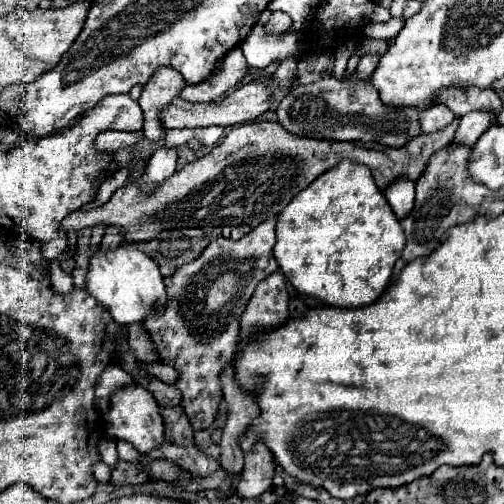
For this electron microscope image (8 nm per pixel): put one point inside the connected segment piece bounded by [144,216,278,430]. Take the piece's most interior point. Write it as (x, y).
(198, 333)

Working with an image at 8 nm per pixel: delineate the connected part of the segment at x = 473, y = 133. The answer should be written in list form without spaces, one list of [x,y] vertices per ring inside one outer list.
[[[472,112],[470,116],[462,116],[452,142],[456,146],[472,148],[474,140],[478,140],[478,134],[482,134],[486,128],[490,128],[490,116],[486,116],[484,112]]]

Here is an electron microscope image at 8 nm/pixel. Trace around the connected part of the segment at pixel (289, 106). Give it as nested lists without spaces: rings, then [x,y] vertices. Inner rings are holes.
[[[326,76],[314,84],[294,86],[278,104],[276,116],[276,122],[290,134],[318,140],[362,140],[402,146],[406,140],[420,134],[418,112],[390,112],[390,108],[382,108],[378,92],[370,88],[368,80],[348,84],[346,80]]]

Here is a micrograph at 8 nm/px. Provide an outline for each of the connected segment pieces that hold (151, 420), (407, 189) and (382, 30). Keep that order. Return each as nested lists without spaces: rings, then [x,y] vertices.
[[[128,388],[128,390],[118,390],[112,396],[112,406],[108,412],[108,424],[110,424],[110,434],[114,438],[122,438],[130,442],[140,454],[148,454],[150,450],[158,448],[164,438],[164,422],[160,416],[160,408],[154,400],[154,396],[146,388]]]
[[[400,180],[390,188],[390,192],[384,192],[384,196],[398,220],[406,218],[414,208],[414,184],[410,184],[410,180]]]
[[[392,18],[392,20],[384,22],[384,24],[374,22],[374,24],[370,24],[370,28],[366,28],[366,36],[388,38],[388,40],[392,40],[392,38],[400,32],[402,26],[404,26],[404,18]]]

